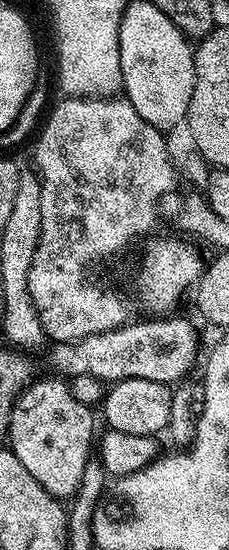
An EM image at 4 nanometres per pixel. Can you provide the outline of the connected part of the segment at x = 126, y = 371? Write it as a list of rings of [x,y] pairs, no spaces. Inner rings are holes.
[[[179,314],[170,318],[147,319],[151,320],[143,320],[140,324],[127,322],[110,332],[93,334],[91,344],[79,348],[79,356],[75,356],[71,364],[75,364],[75,368],[87,368],[87,364],[91,364],[89,374],[104,382],[145,378],[171,386],[182,381],[182,376],[194,366],[199,356],[199,336],[194,326],[182,320]]]

